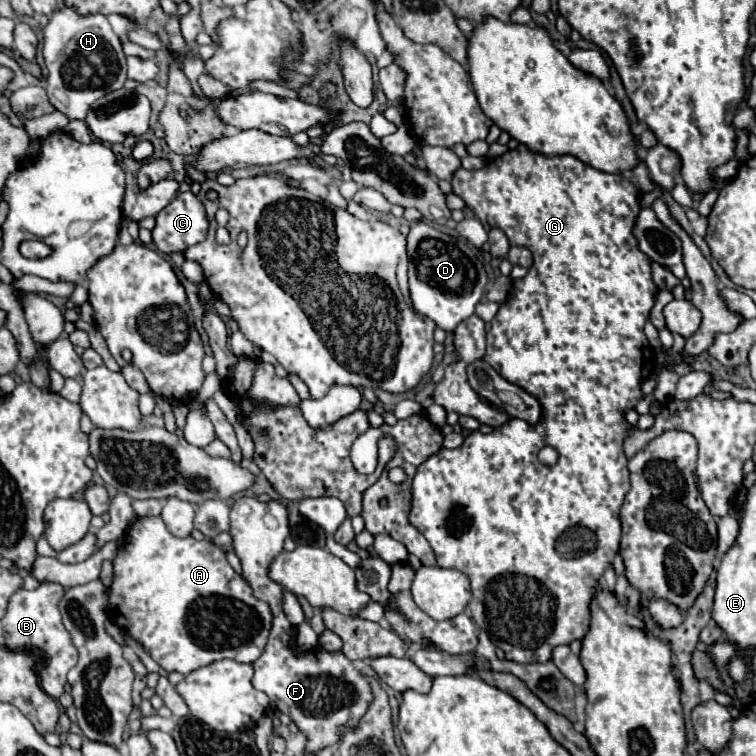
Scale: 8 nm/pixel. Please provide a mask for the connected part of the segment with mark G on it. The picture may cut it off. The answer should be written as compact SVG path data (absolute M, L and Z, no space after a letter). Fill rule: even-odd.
M519 145L501 157L491 159L481 169L463 169L459 167L451 179L453 193L459 195L467 207L471 207L481 223L489 223L491 227L501 229L511 245L527 247L533 253L533 267L527 271L523 279L513 281L507 303L501 303L495 319L491 321L491 331L487 333L487 351L485 361L503 375L513 385L519 385L529 394L533 395L542 406L542 418L539 423L529 425L527 421L507 421L501 427L495 427L491 433L479 433L473 431L461 447L457 449L441 449L437 455L427 459L423 467L419 467L415 479L413 479L413 509L409 515L409 521L413 527L417 527L425 539L429 541L431 549L435 551L437 565L445 569L457 569L463 571L471 581L471 615L473 621L489 633L491 641L505 651L505 657L515 663L545 663L551 659L551 653L557 645L569 645L571 641L581 641L589 631L589 603L597 593L599 581L605 573L605 569L613 563L613 557L619 549L621 539L621 521L619 521L619 509L627 495L629 487L629 471L627 471L627 457L623 453L623 441L631 435L633 425L627 423L625 413L629 409L635 409L635 405L645 397L641 391L641 383L647 377L647 369L653 371L655 367L655 353L647 343L647 337L643 333L643 325L649 319L649 311L653 307L657 285L651 279L651 259L643 255L635 247L635 237L631 235L631 227L635 223L635 215L639 215L639 191L635 185L631 185L623 175L611 175L603 173L599 169L593 169L591 165L579 161L573 155L561 155L561 157L543 157L539 153L529 151L525 145ZM543 445L551 445L559 453L559 461L553 467L541 465L537 461L537 453Z

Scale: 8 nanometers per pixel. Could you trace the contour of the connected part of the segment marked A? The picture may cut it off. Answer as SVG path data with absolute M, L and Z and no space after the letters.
M139 517L121 539L113 559L113 583L107 593L109 619L127 631L165 671L179 671L183 675L221 659L235 659L239 663L257 661L271 629L267 603L251 595L251 587L227 563L225 551L209 539L175 539L161 517Z

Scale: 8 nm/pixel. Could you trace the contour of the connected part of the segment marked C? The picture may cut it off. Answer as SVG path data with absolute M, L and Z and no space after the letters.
M177 193L155 217L153 243L161 253L177 253L207 237L207 215L203 203L191 193Z

